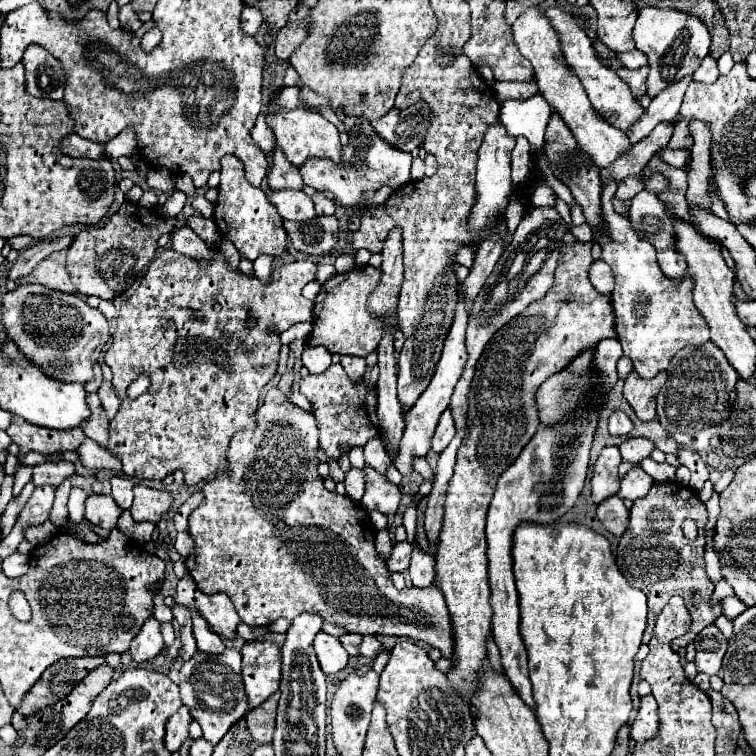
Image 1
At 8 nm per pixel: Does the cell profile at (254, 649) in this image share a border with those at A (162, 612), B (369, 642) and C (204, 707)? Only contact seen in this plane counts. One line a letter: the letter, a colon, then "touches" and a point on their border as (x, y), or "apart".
A: apart
B: apart
C: touches (241, 681)

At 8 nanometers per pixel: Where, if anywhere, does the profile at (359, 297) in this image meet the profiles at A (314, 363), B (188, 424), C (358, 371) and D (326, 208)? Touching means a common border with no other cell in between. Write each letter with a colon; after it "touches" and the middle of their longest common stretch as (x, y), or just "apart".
A: touches (320, 345)
B: touches (312, 312)
C: touches (353, 355)
D: apart

